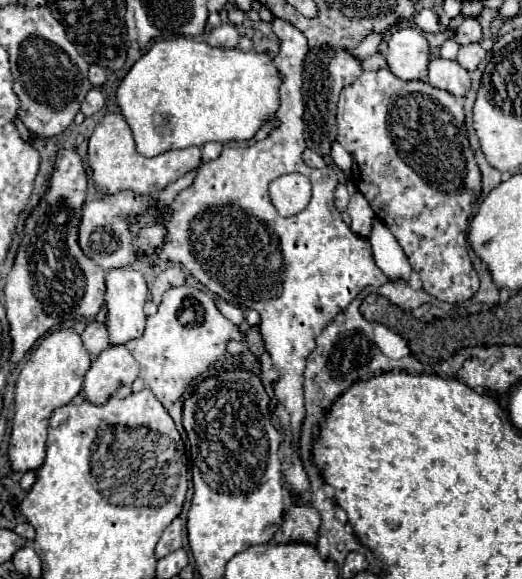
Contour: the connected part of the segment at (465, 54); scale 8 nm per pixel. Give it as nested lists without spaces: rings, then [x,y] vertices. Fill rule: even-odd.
[[[476,43],[476,45],[466,45],[466,47],[460,47],[458,51],[458,63],[468,69],[468,71],[474,71],[482,61],[486,59],[486,51]]]

